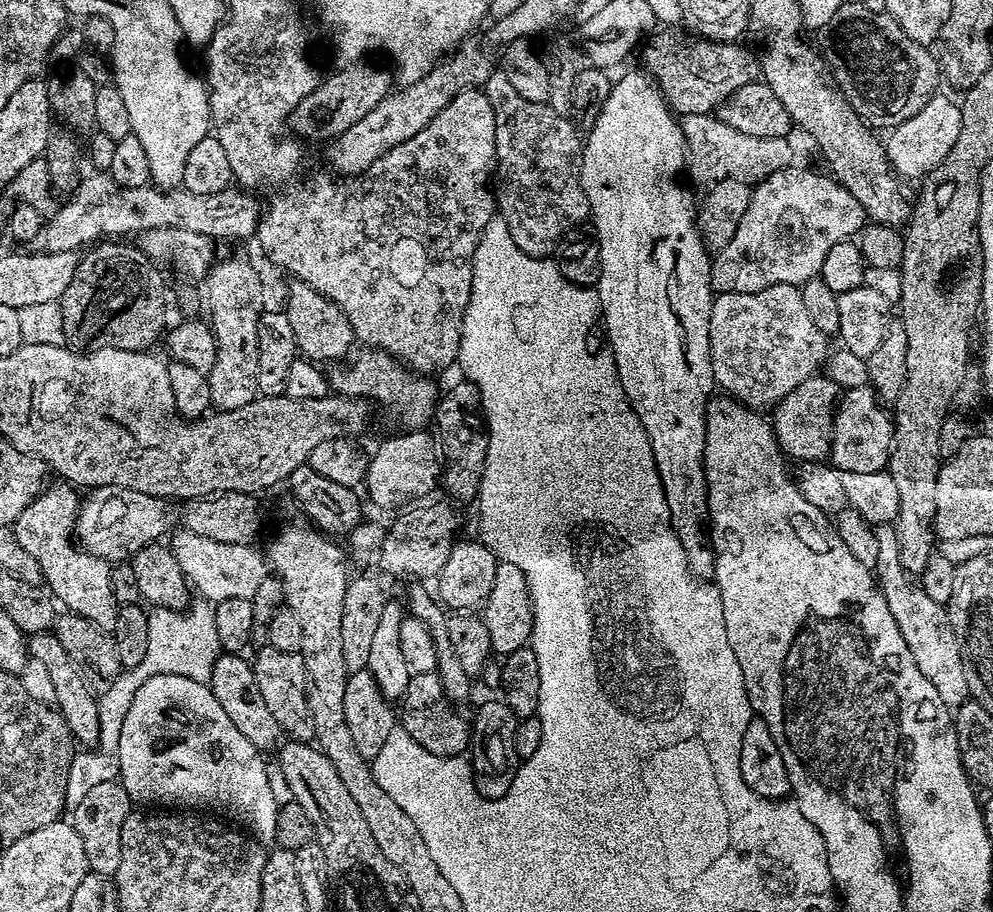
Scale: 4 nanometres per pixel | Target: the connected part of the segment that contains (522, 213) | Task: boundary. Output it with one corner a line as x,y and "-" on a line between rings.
495,70
482,87
494,110
496,123
496,167
494,169
494,199
502,224
510,230
510,238
526,254
548,258
555,253
560,241
573,231
575,224
589,219
588,199
582,190
582,154
584,145
581,133
567,115
555,112
549,103
526,102
502,70

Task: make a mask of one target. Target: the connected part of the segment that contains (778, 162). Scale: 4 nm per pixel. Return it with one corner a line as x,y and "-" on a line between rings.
694,114
685,116
680,120
680,129
684,135
684,150
686,153
686,176
696,184
711,186
722,182
726,178
734,178
738,182
746,182
755,186
761,180
765,180
770,174
789,167
793,163
792,148
785,138
753,138
751,134
742,134
742,130
734,130
734,126
726,126
726,122
720,120
719,115

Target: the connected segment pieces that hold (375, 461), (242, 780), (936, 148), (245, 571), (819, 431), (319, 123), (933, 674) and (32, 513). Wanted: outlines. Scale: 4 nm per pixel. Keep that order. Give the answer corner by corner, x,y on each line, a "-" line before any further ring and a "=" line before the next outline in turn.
424,430
405,431
400,434
404,436
392,436
389,440
382,441
377,446
376,453
371,453
366,487
368,486
368,496
374,503
381,504
384,508
392,508
395,504
407,505
419,501
424,498
419,496
438,488
442,476
442,460
437,445
428,441
426,433
=
158,674
154,678
146,678
146,682
142,682
142,686
138,686
138,694
134,694
134,702
130,702
130,710
126,713
126,722
122,722
122,734
118,742
118,762
120,763
118,779
127,790
128,797
137,805
168,804
164,806
175,806
180,810
211,810
229,821
237,820
237,822
232,821
237,825
244,824
240,825
243,831
253,840
257,840
259,844
272,846
276,843
274,825
278,822
280,804
278,799
276,800
276,792
272,789
271,782
268,781
268,768
260,756
263,756
261,749
253,746
250,738
241,734
238,731
238,726
234,726
234,722
230,722
230,718
226,718
226,710
222,710
222,706
218,706
218,698
214,698
212,689
207,684
194,682
194,678
182,678
178,674
=
938,92
918,114
891,129
887,135
889,138
888,140
886,138
884,144
885,152
893,171
903,179
923,179
936,169
946,158
946,154
953,149
961,126
962,116
959,103
944,95
943,92
=
180,530
170,547
174,558
178,558
178,566
182,566
182,574
193,589
196,588
201,597
209,602
226,598
252,599
254,590
262,582
266,574
266,560
250,544
231,544
230,542
214,542
214,538
202,538
202,534
194,534
=
823,374
806,378
779,401
771,411
770,423
772,433
785,457
796,459
796,462
818,463
829,459
832,451
832,422
842,389
=
352,62
347,66
340,66
337,72
332,72
321,79
320,84
306,98
294,106
288,115
288,127
291,135
301,141
324,140
331,142
342,135
354,122
359,122
386,98
394,88
394,76
387,67
371,68
368,62
=
892,524
875,525
878,538
878,562
874,569
874,579
880,593
886,598
886,606
890,606
890,614
894,614
894,622
898,622
898,630
910,646
910,654
914,654
914,662
926,678
930,678
930,686
938,690
938,698
949,710
957,709
969,699
966,686
966,670
962,670
962,654
958,650
958,638
950,626
948,609
943,604
934,602
930,594
926,594
919,583
902,566
902,557
898,551
898,534
=
67,482
49,483
39,496
18,514
16,523
11,525
12,533
18,538
18,543
30,553
38,562
38,566
44,575
44,584
47,591
69,612
82,614
82,618
90,618
100,628
111,629
116,621
117,602
114,598
114,590
110,586
112,577
112,565
102,558
94,558
85,548
80,547
74,539
76,516
80,512
81,493
73,485

